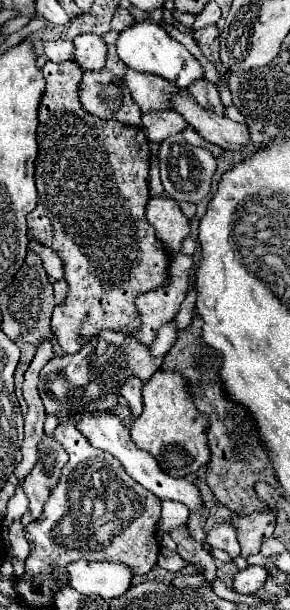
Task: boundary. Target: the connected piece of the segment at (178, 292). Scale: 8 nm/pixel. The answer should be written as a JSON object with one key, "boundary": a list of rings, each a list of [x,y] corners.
{"boundary":[[[182,253],[172,255],[170,263],[168,263],[168,283],[158,287],[158,289],[146,291],[136,299],[136,311],[138,311],[138,317],[140,317],[142,323],[136,327],[136,331],[122,331],[122,333],[126,333],[128,337],[136,337],[136,339],[140,339],[140,343],[150,347],[154,343],[154,339],[156,339],[158,329],[164,323],[172,321],[174,315],[178,313],[178,309],[180,309],[180,305],[182,305],[182,301],[184,301],[184,297],[188,293],[188,285],[190,285],[190,279],[192,279],[192,269],[194,269],[192,257],[182,255]]]}

